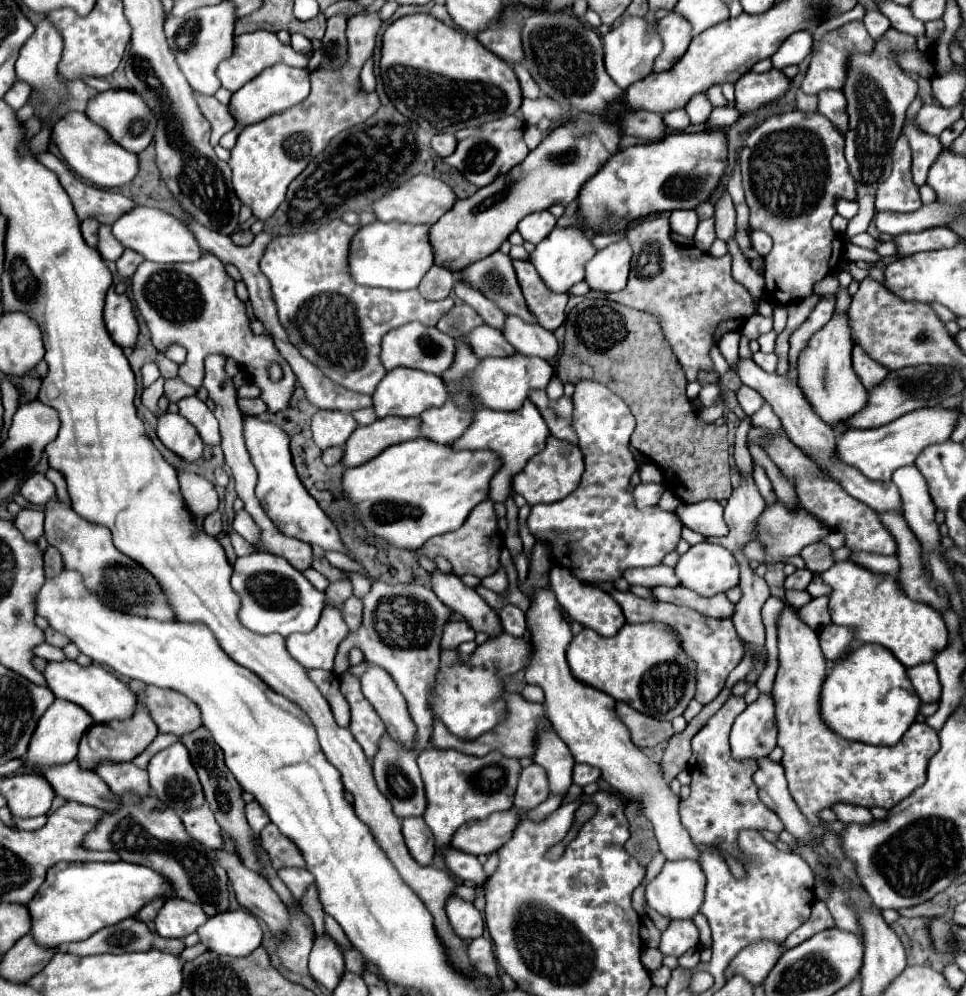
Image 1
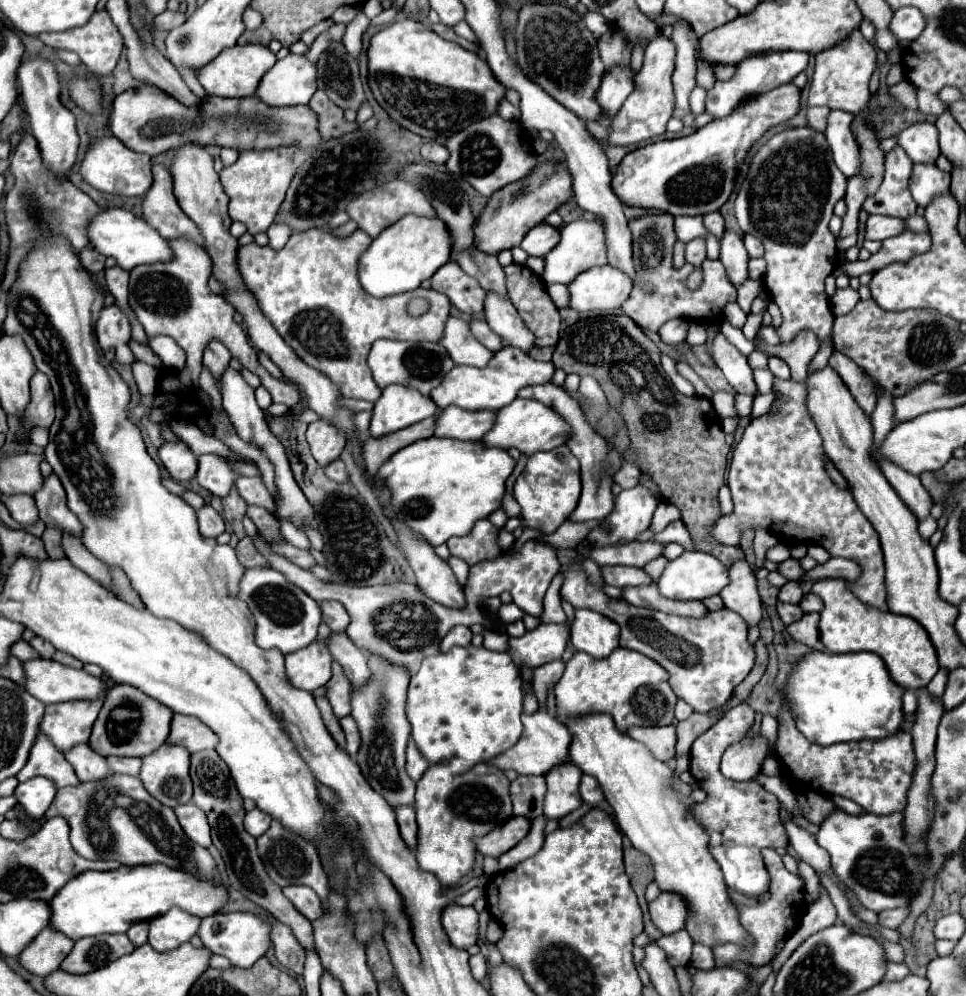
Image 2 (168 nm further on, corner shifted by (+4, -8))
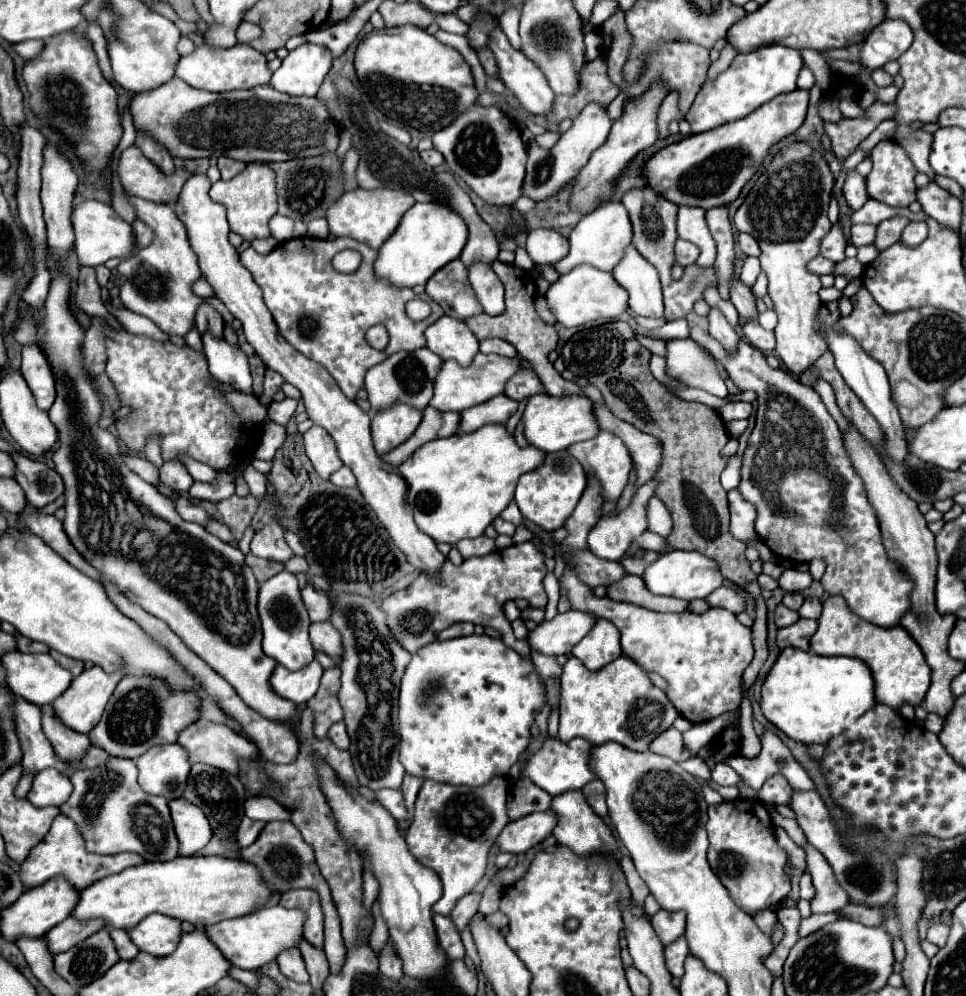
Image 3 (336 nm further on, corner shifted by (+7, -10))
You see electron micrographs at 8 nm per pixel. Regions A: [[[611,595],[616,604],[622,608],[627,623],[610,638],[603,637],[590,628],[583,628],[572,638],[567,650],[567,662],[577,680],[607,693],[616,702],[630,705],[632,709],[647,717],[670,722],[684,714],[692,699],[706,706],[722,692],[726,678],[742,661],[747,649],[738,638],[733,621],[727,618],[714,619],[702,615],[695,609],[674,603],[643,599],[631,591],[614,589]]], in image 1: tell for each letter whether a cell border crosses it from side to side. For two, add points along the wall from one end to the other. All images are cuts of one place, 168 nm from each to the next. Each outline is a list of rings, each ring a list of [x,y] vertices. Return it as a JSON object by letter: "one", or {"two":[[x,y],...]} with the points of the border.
{"A":{"two":[[627,623],[661,621],[673,629],[683,650],[695,663],[695,698]]}}

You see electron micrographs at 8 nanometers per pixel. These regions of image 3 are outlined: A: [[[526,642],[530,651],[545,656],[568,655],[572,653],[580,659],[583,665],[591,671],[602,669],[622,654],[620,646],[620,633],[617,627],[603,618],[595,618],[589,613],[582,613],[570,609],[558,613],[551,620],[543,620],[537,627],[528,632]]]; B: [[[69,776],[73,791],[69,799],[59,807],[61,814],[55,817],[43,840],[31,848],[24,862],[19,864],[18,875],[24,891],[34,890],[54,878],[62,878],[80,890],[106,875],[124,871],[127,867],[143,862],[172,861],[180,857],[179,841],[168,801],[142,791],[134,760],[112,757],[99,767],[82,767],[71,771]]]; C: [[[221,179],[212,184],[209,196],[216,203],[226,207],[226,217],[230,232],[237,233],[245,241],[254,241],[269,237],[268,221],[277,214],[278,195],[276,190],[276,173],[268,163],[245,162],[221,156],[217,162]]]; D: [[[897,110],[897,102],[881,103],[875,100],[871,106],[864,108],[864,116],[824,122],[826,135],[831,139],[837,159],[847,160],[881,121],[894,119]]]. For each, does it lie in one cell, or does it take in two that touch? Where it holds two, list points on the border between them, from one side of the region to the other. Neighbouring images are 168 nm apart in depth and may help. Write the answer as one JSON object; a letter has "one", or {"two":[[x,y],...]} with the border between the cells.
{"A":{"two":[[596,618],[591,628],[571,648],[572,652]]},"B":{"two":[[61,814],[65,814],[73,822],[87,850],[104,855],[132,851],[144,861]]},"C":{"two":[[246,164],[232,177],[221,179]]},"D":"one"}

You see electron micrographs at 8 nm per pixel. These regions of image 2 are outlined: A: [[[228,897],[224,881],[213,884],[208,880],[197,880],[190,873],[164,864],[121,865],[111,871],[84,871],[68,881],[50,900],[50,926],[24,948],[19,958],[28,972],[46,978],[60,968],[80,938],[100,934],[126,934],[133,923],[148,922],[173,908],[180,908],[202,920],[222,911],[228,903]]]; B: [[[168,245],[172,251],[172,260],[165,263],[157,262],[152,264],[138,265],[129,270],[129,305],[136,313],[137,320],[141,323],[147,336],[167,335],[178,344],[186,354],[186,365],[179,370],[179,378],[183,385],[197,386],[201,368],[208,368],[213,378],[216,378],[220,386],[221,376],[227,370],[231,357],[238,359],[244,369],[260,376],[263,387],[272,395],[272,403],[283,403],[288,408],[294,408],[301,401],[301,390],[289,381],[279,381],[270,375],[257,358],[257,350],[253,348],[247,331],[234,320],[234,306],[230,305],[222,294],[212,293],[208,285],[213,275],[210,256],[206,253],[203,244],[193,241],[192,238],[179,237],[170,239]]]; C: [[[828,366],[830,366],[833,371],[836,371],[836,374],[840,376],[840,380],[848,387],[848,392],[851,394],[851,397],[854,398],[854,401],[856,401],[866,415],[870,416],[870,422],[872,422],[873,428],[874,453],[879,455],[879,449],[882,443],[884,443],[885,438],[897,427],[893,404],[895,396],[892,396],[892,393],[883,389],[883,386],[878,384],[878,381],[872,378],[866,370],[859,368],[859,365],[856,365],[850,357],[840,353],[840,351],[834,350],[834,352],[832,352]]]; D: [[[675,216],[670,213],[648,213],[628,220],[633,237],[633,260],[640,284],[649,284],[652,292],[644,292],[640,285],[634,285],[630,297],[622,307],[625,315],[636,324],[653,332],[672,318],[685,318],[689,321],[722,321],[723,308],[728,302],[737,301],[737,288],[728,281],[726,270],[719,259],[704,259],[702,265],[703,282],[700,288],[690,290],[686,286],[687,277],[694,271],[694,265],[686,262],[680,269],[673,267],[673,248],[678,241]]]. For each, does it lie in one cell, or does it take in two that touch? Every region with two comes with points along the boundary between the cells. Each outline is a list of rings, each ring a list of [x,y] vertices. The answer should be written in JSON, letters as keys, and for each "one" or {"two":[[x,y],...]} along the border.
{"A":{"two":[[50,925],[62,932],[75,941]]},"B":{"two":[[231,356],[226,347],[214,338],[202,351],[203,366]]},"C":{"two":[[861,369],[860,371],[872,385],[875,393],[875,406],[869,415]]},"D":"one"}

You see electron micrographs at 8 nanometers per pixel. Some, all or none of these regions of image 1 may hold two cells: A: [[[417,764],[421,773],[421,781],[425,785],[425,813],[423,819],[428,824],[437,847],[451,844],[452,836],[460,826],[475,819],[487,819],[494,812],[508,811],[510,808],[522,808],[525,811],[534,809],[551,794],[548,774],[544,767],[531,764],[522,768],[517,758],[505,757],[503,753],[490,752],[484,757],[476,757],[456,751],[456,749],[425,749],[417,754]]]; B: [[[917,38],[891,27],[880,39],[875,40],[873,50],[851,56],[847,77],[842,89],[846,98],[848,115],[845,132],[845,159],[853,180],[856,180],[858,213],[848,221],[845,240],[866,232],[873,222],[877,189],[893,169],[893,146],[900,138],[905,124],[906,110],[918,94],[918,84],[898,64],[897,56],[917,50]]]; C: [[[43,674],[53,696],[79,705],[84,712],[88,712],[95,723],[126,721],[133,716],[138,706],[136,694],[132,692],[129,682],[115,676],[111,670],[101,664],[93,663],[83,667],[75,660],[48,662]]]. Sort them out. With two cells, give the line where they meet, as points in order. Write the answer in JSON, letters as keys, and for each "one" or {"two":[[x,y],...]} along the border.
{"A":{"two":[[523,768],[513,794],[512,802],[514,806]]},"B":"one","C":"one"}

